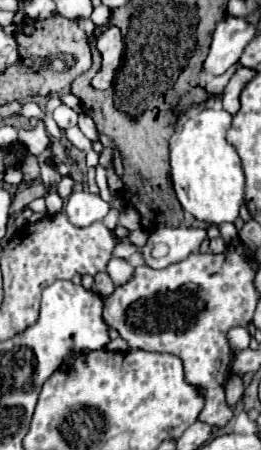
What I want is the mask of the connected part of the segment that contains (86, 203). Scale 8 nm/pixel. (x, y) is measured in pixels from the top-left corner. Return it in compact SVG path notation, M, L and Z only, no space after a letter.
M87 190L73 192L65 204L65 212L67 212L69 220L81 228L85 228L97 220L103 220L107 216L109 208L111 208L109 202L105 202L101 198L101 194L93 194Z

